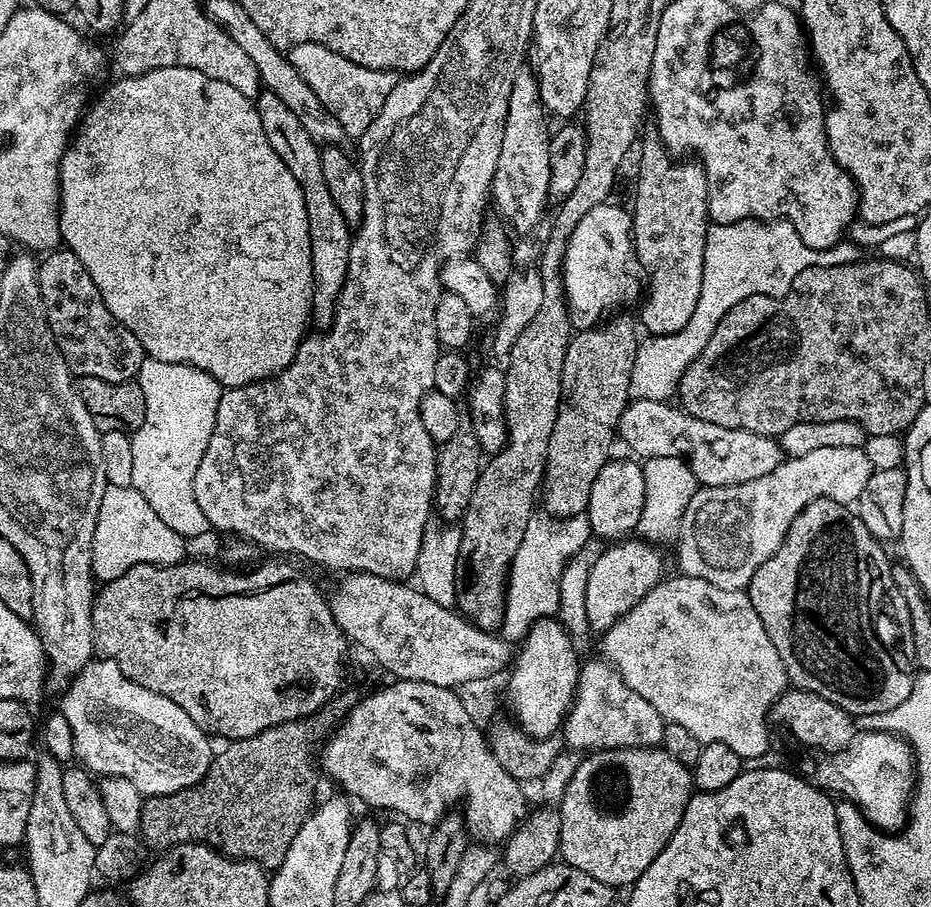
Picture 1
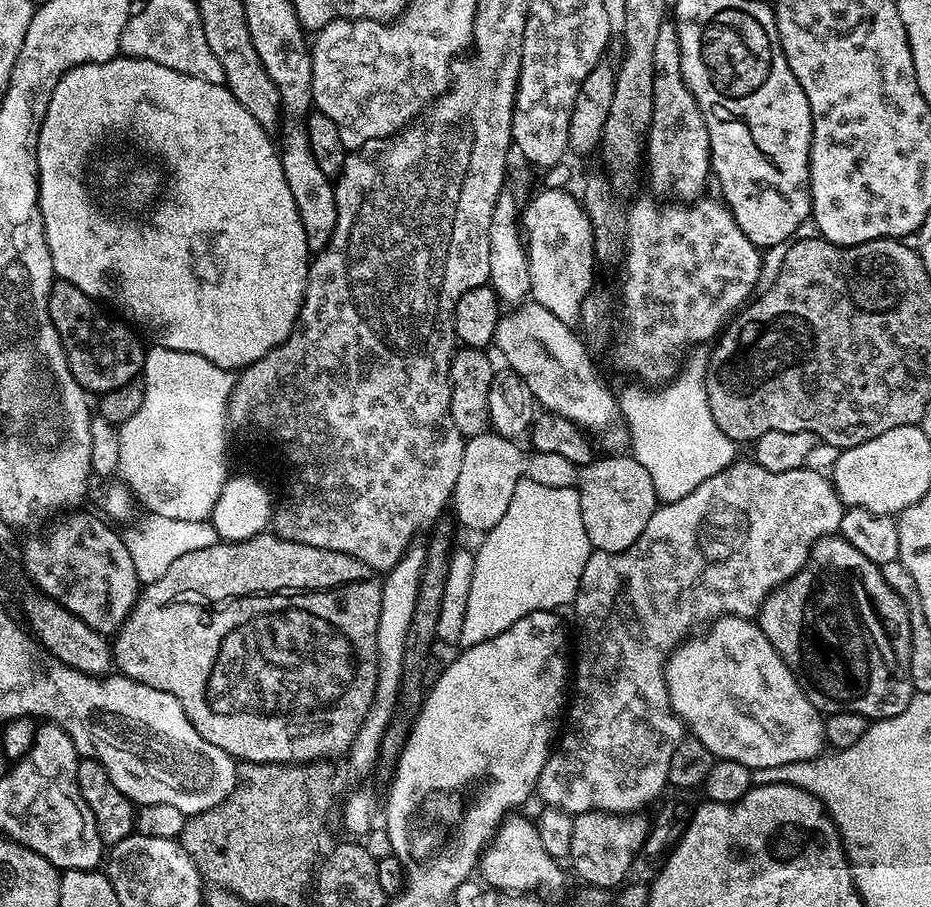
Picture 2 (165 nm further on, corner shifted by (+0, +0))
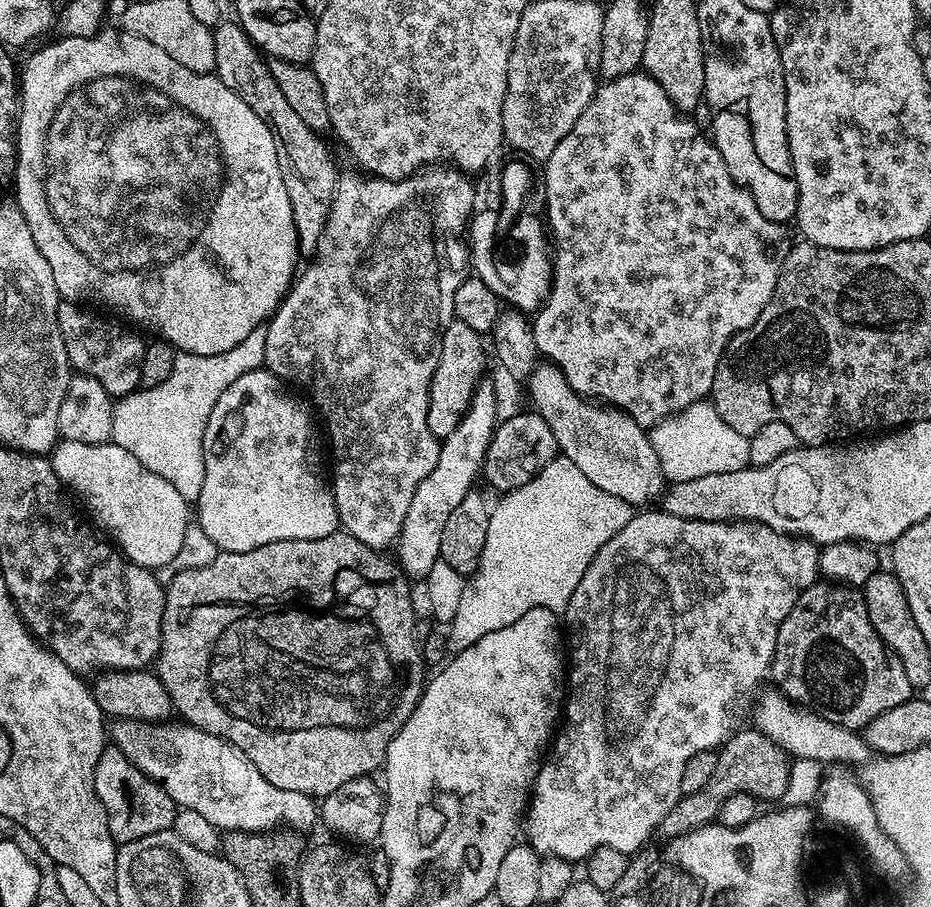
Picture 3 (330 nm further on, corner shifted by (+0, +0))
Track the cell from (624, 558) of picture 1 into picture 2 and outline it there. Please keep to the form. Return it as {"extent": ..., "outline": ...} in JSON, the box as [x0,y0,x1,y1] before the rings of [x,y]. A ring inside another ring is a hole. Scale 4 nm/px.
{"extent":[535,459,846,814],"outline":[[[737,459],[726,470],[714,474],[714,478],[706,478],[706,482],[702,482],[685,497],[657,506],[654,514],[650,514],[650,522],[646,522],[646,526],[638,534],[636,541],[626,550],[621,552],[593,551],[589,556],[586,570],[582,570],[582,578],[574,601],[574,609],[576,608],[574,687],[571,689],[570,703],[566,708],[566,727],[563,729],[558,743],[551,749],[546,766],[542,766],[540,781],[535,786],[535,791],[538,796],[540,792],[541,798],[544,799],[543,803],[547,807],[560,808],[564,812],[573,814],[581,812],[636,814],[644,810],[647,804],[655,805],[665,795],[664,788],[669,787],[670,758],[674,754],[674,746],[678,746],[678,742],[683,740],[686,735],[686,726],[670,706],[668,697],[664,668],[668,665],[669,656],[672,655],[673,650],[679,648],[688,639],[690,634],[695,633],[701,626],[711,624],[719,616],[759,617],[764,599],[794,574],[798,574],[798,570],[806,562],[814,542],[818,542],[823,536],[834,536],[839,533],[842,514],[846,506],[838,498],[836,487],[832,485],[831,479],[825,473],[823,476],[820,472],[811,472],[810,468],[805,466],[785,472],[775,472],[774,470],[762,470],[762,466],[758,466],[751,459]]]}

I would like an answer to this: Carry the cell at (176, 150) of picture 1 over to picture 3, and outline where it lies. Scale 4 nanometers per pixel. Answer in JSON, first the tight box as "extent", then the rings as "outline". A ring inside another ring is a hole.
{"extent":[14,27,300,356],"outline":[[[116,27],[117,29],[107,28],[96,32],[93,36],[61,35],[60,40],[46,45],[45,48],[38,49],[25,64],[22,64],[22,71],[18,76],[18,119],[14,125],[14,143],[16,146],[16,170],[14,173],[16,196],[14,196],[14,203],[22,210],[26,222],[30,226],[30,234],[34,234],[34,242],[38,242],[38,250],[42,254],[42,258],[46,258],[46,262],[50,262],[50,274],[54,274],[56,293],[65,301],[83,302],[88,306],[101,304],[102,307],[109,308],[110,311],[117,312],[120,316],[129,315],[136,323],[142,324],[154,332],[153,335],[164,339],[180,352],[194,353],[199,356],[225,353],[226,350],[233,349],[234,346],[242,342],[253,330],[261,327],[279,308],[285,293],[291,287],[297,271],[296,262],[300,258],[293,211],[290,207],[290,198],[287,197],[286,186],[283,185],[281,171],[278,168],[273,135],[270,134],[269,127],[262,122],[258,114],[254,113],[254,110],[251,110],[250,106],[242,98],[239,98],[238,94],[234,94],[225,83],[221,82],[218,76],[188,70],[186,66],[175,61],[166,50],[159,49],[154,43],[146,41],[141,36],[130,35],[119,27]]]}

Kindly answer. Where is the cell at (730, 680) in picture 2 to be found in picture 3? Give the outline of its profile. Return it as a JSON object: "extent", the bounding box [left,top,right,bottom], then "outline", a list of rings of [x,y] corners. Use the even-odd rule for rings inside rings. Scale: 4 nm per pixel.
{"extent":[754,690,870,766],"outline":[[[779,690],[771,691],[768,693],[765,691],[755,701],[757,704],[754,728],[787,752],[789,757],[797,760],[815,760],[821,766],[827,766],[827,764],[832,764],[828,766],[848,766],[844,764],[863,766],[868,763],[870,749],[859,731],[846,726],[838,726],[834,722],[822,718],[817,712],[805,710],[803,707],[793,704]]]}

